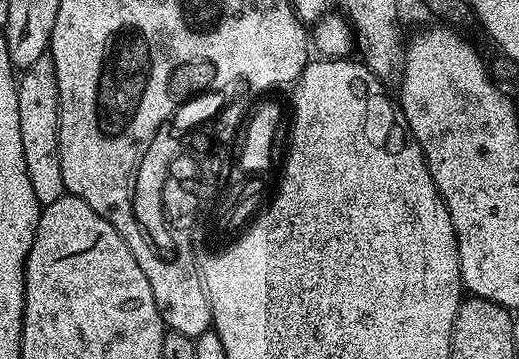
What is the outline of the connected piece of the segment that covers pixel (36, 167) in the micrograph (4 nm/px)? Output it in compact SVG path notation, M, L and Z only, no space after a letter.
M45 53L17 78L17 117L21 120L21 152L25 156L25 172L29 172L29 184L33 184L33 196L37 196L40 207L53 204L65 193L65 180L61 176L59 155L59 93L57 72L53 68L50 53Z

